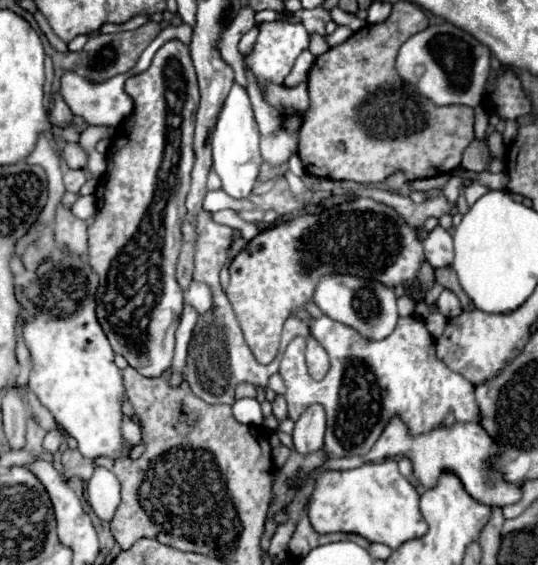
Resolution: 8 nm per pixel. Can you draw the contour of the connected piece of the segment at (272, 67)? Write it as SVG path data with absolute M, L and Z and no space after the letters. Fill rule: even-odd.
M285 21L261 23L261 33L257 37L257 43L255 43L253 51L245 57L245 69L249 69L255 75L257 85L259 85L261 93L265 95L267 83L283 85L283 79L291 73L291 69L295 65L295 59L307 47L309 47L309 33L305 31L303 25L299 25L299 23L285 23Z

